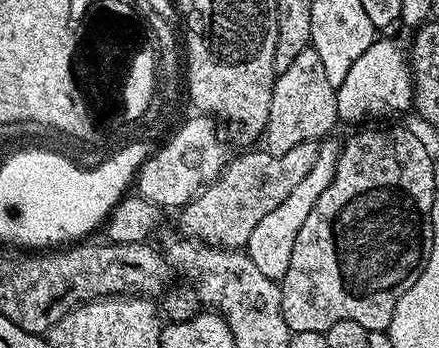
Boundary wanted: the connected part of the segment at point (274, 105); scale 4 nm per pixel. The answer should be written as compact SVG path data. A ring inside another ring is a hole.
M310 46L292 60L287 70L277 74L267 114L267 126L263 133L264 151L278 156L287 154L287 150L295 146L303 146L303 142L324 141L332 133L329 131L338 127L338 124L337 89L331 86L319 54L315 54Z

